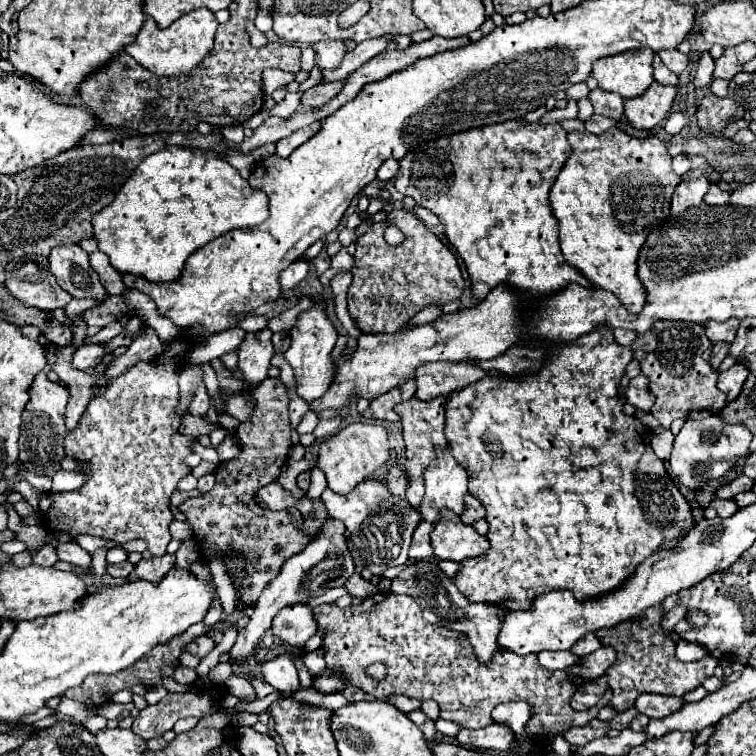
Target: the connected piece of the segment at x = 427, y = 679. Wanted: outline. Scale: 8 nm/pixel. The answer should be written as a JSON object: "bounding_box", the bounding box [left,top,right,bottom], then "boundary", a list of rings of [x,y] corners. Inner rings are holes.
{"bounding_box":[314,592,594,752],"boundary":[[[378,592],[370,598],[366,598],[360,606],[338,608],[334,604],[320,604],[314,608],[314,616],[318,620],[320,630],[326,632],[322,648],[326,650],[324,658],[328,662],[328,666],[344,668],[344,674],[352,686],[358,686],[364,692],[368,692],[380,700],[388,698],[390,694],[404,694],[404,696],[416,698],[416,700],[436,700],[440,706],[440,718],[458,722],[458,724],[462,724],[462,728],[488,726],[490,722],[494,722],[490,716],[494,706],[498,706],[502,702],[524,700],[524,702],[532,704],[536,710],[536,714],[532,716],[532,722],[526,726],[526,732],[528,732],[530,740],[536,742],[536,750],[540,750],[540,752],[550,748],[550,742],[556,734],[564,734],[566,730],[570,730],[574,726],[586,726],[594,718],[594,708],[584,710],[584,712],[572,710],[570,700],[572,700],[576,688],[570,686],[566,672],[552,672],[552,670],[542,668],[536,654],[518,656],[518,654],[510,654],[504,650],[496,652],[492,662],[480,664],[474,658],[466,636],[454,634],[452,630],[424,622],[420,604],[414,602],[414,598],[410,598],[410,596]],[[370,662],[386,662],[386,666],[388,666],[386,682],[370,682],[370,678],[366,678],[364,668],[370,666]]]}

